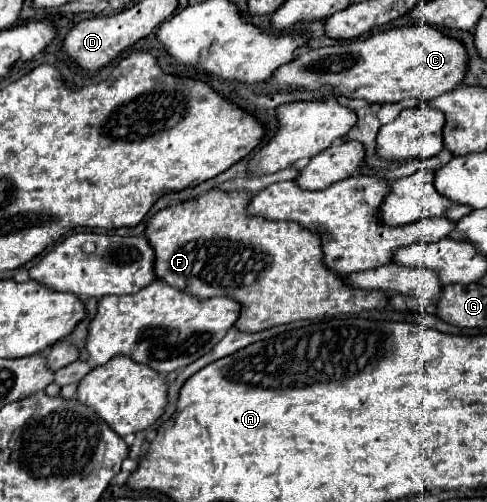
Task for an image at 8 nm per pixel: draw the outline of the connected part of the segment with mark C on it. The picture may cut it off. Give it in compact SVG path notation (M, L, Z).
M408 24L408 26L394 26L390 30L382 30L368 38L358 38L326 48L316 48L316 50L304 50L292 62L280 66L270 78L270 84L276 90L284 90L286 86L294 86L294 88L304 86L308 90L314 90L324 84L330 84L330 88L334 88L336 94L346 92L346 98L362 98L370 104L402 102L406 98L428 102L438 94L446 94L458 88L466 72L468 72L468 52L460 40L446 36L442 30L436 30L430 24Z

